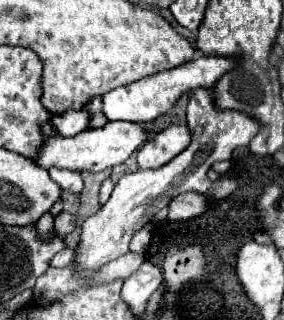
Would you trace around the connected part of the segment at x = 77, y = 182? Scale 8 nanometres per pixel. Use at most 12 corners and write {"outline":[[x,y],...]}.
{"outline":[[53,168],[51,180],[75,196],[81,196],[83,180],[69,170]]}

